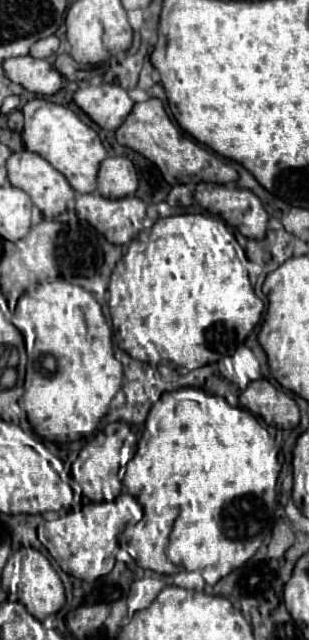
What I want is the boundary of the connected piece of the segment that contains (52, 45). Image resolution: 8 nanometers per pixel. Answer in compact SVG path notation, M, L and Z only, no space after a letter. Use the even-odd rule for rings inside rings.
M56 36L42 38L30 48L30 56L32 58L52 58L58 52L58 46L60 46L60 42Z

